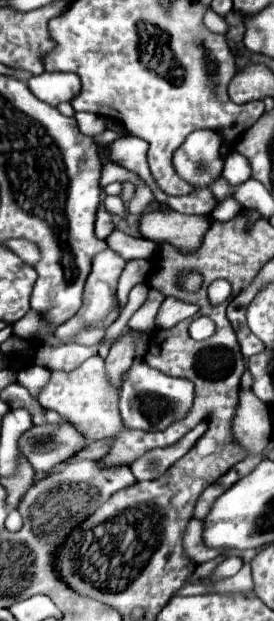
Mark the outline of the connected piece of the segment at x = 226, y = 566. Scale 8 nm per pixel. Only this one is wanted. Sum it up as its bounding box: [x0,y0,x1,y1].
[211,556,243,581]

